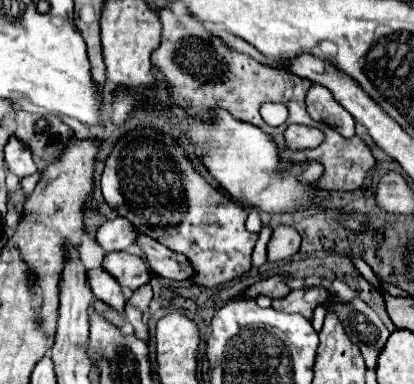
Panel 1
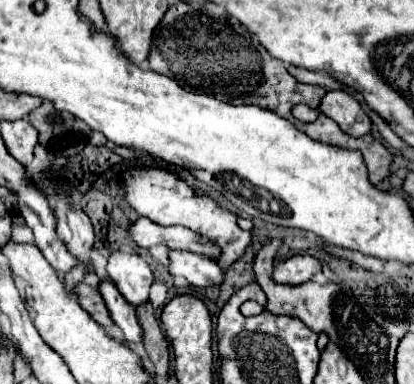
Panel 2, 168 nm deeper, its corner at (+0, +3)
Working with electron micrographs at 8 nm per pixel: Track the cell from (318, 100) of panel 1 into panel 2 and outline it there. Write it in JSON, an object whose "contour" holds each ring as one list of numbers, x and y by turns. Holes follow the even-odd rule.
{"contour":[[327,91,327,95,321,99,319,111,331,117,351,137,363,137,373,127,371,117,347,91]]}

